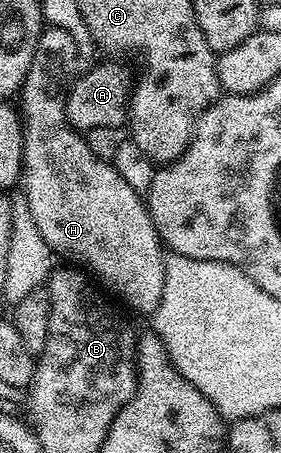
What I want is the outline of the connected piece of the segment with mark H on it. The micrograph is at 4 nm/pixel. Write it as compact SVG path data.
M45 28L18 94L18 101L24 104L22 192L30 207L30 215L34 215L34 223L38 223L38 231L42 231L42 239L46 239L57 258L65 257L68 260L65 262L87 271L109 294L117 293L134 312L152 315L158 303L162 303L162 287L166 287L166 249L156 234L156 225L150 219L141 190L130 187L111 161L98 159L83 136L66 119L66 99L78 73L76 64L78 58L74 39L61 29Z

